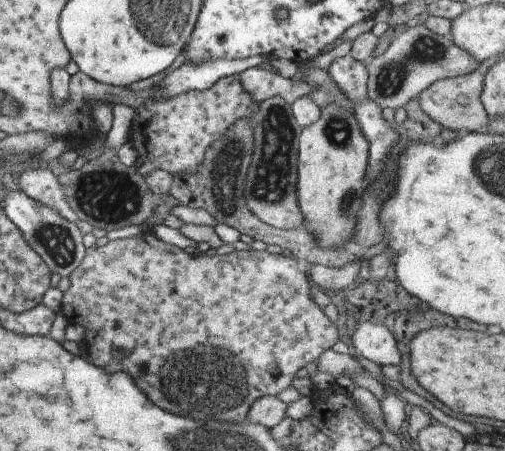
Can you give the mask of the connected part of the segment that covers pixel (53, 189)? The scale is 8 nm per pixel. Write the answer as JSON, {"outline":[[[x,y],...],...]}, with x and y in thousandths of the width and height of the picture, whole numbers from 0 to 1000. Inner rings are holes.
{"outline":[[[83,364],[79,368],[77,375],[51,375],[40,392],[34,392],[38,399],[40,424],[48,428],[53,439],[73,446],[75,450],[81,450],[81,455],[89,455],[101,466],[107,466],[125,488],[149,497],[156,486],[147,477],[135,446],[127,441],[121,410],[113,404],[113,397],[97,375],[87,375]]]}

